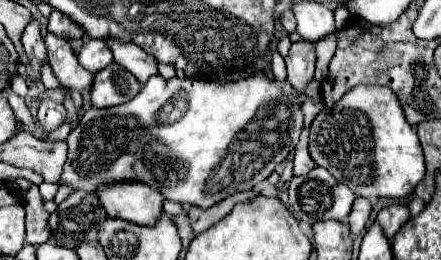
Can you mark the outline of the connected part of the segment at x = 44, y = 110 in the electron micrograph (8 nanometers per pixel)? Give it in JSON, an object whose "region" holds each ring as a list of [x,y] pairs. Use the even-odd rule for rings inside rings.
{"region":[[[44,99],[40,103],[40,111],[38,111],[38,121],[46,131],[54,131],[58,129],[66,119],[66,109],[60,103],[54,103],[50,99]]]}

